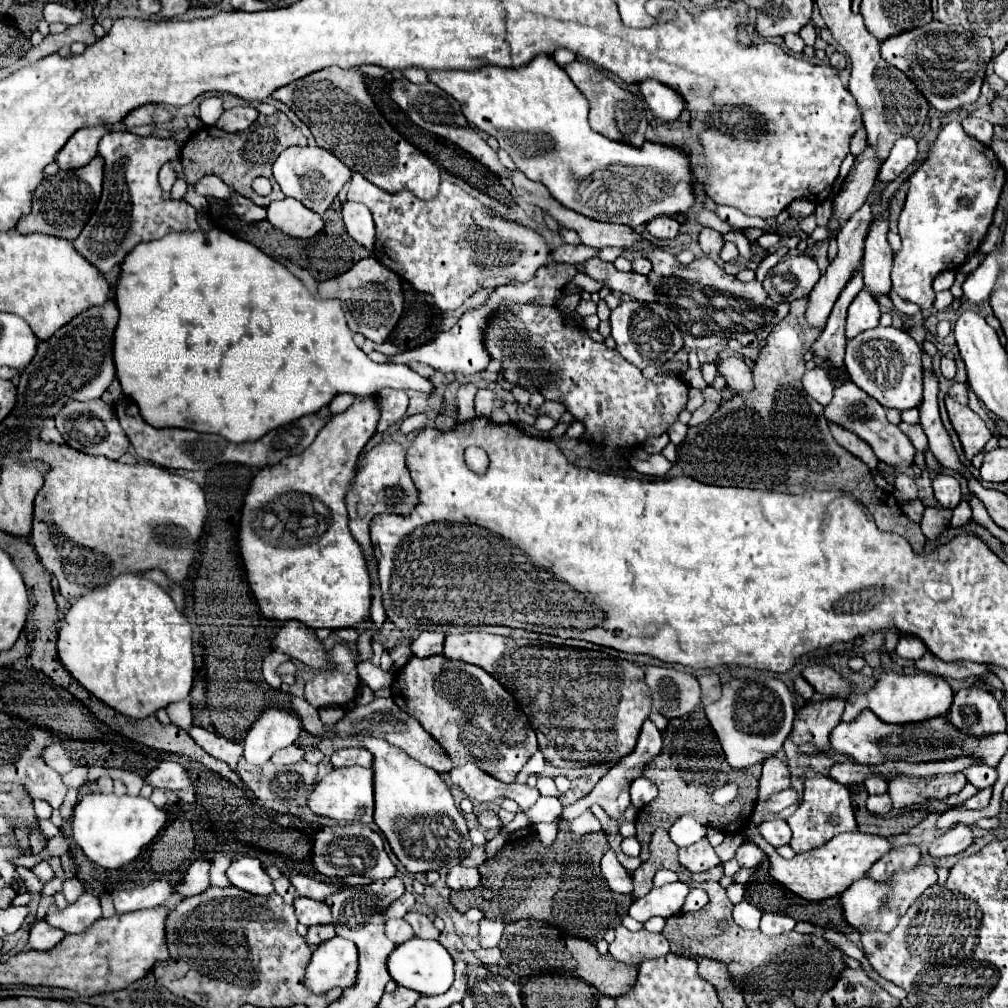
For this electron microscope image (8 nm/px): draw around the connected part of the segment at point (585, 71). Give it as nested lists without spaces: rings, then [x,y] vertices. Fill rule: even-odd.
[[[574,60],[574,64],[564,66],[564,70],[570,76],[570,80],[578,86],[578,90],[590,102],[588,120],[590,120],[592,130],[600,132],[602,136],[606,136],[610,140],[616,140],[616,142],[622,142],[622,144],[630,144],[630,146],[642,148],[642,144],[646,142],[644,132],[646,132],[646,126],[648,126],[648,108],[646,108],[646,102],[640,100],[638,96],[634,96],[632,92],[620,88],[614,80],[606,78],[600,70],[596,70],[588,62]]]

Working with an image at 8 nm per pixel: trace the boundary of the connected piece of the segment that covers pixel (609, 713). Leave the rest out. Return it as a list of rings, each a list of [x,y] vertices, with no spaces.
[[[466,632],[448,634],[442,654],[450,660],[476,664],[498,678],[530,716],[544,760],[558,768],[576,770],[628,756],[652,708],[652,692],[638,664],[588,660],[582,658],[580,648],[536,646],[530,640]]]

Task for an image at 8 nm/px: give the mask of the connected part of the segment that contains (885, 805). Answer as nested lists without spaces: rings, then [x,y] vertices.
[[[870,796],[868,802],[866,802],[866,808],[872,812],[872,814],[886,814],[892,810],[892,802],[888,796]]]

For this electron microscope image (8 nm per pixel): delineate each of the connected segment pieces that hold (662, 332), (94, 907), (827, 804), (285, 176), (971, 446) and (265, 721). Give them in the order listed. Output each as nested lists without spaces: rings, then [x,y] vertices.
[[[638,300],[620,302],[618,308],[612,310],[610,326],[612,326],[612,338],[616,340],[616,350],[640,370],[650,364],[668,362],[684,346],[676,324],[668,318],[668,312],[656,302],[650,304]]]
[[[84,892],[76,902],[68,904],[66,908],[58,908],[56,904],[52,904],[44,920],[54,928],[62,928],[66,934],[78,934],[90,928],[100,916],[102,912],[98,898],[90,892]]]
[[[810,770],[804,778],[804,798],[802,798],[798,810],[786,822],[792,828],[790,846],[798,854],[826,844],[836,834],[852,832],[852,830],[856,830],[856,818],[854,818],[854,808],[852,808],[852,800],[850,800],[850,790],[844,784],[834,782],[830,776],[822,776],[814,770]]]
[[[290,146],[286,152],[282,152],[274,166],[272,166],[274,180],[280,184],[284,196],[300,200],[306,208],[324,214],[326,208],[332,204],[332,200],[338,196],[342,186],[350,180],[352,172],[348,166],[344,166],[330,150],[324,150],[320,146]]]
[[[946,396],[946,410],[948,410],[950,422],[962,442],[966,458],[972,460],[974,454],[978,454],[986,446],[986,442],[994,436],[992,430],[970,406],[958,404],[950,396]]]
[[[268,708],[252,724],[244,740],[244,760],[248,764],[264,764],[274,752],[294,744],[300,732],[300,720],[294,714],[282,708]]]

